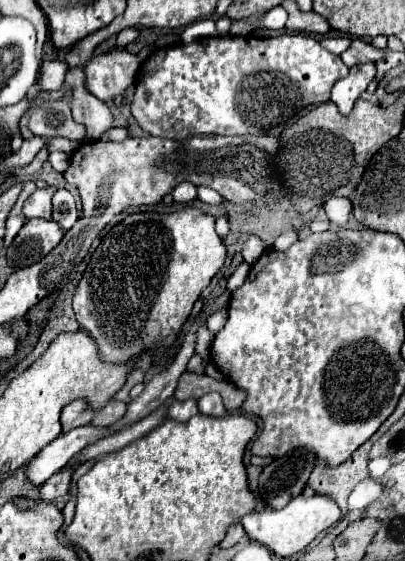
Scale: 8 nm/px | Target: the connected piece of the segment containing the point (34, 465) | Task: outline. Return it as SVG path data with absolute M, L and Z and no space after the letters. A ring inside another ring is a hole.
M82 426L76 430L70 430L68 434L60 434L54 442L44 446L36 458L30 460L26 466L26 478L32 486L44 484L54 472L64 468L72 456L76 456L82 448L88 444L104 438L108 434L108 428L94 428L94 426Z

